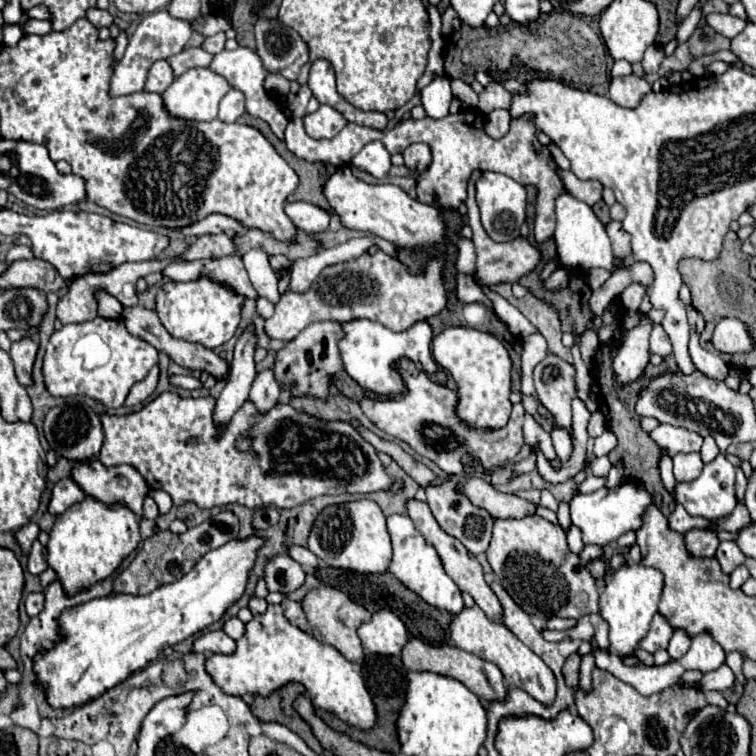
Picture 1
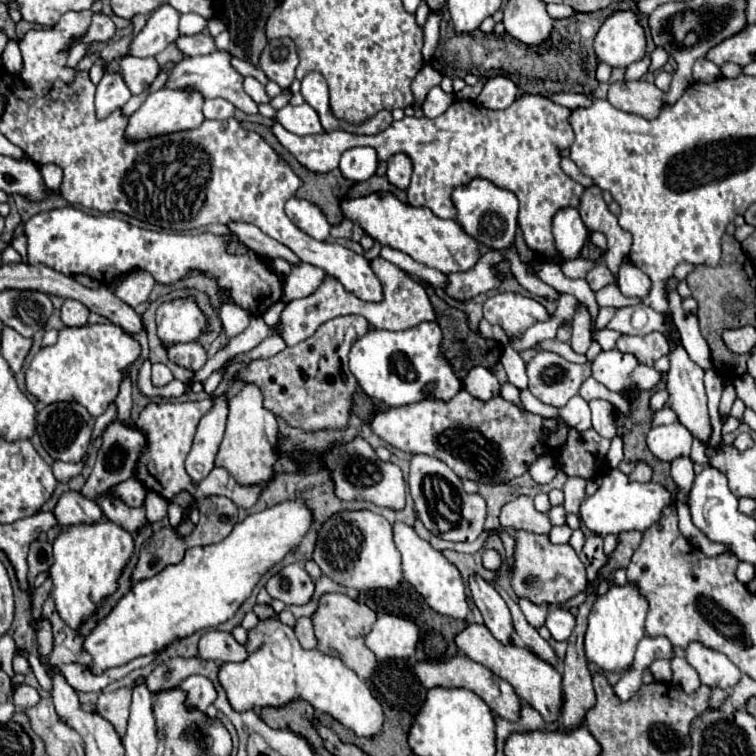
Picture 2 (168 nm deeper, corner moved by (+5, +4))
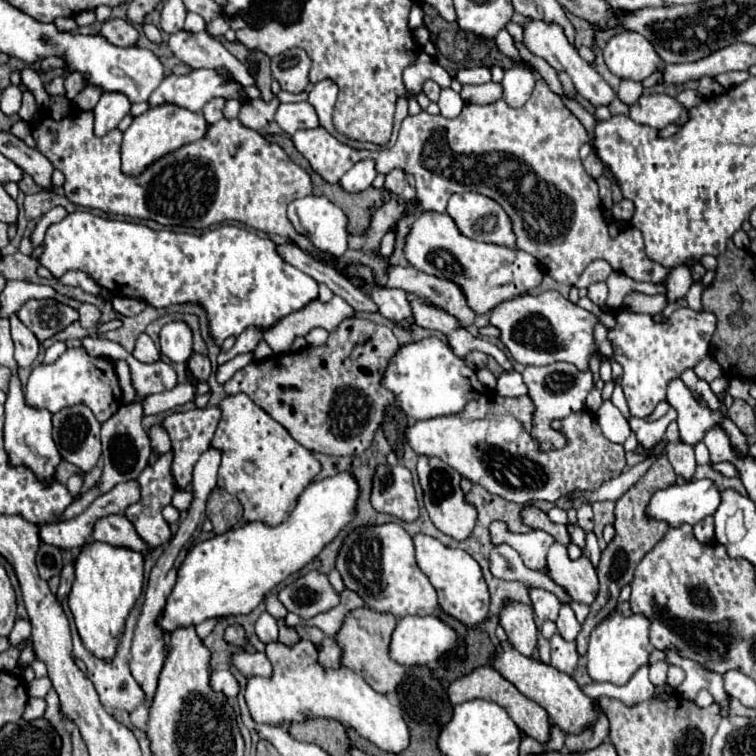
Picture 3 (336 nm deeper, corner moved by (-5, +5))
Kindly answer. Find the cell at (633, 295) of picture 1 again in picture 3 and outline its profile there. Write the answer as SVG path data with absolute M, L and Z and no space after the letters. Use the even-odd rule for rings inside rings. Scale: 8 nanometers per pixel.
M679 265L677 269L671 271L671 275L663 283L667 285L667 297L669 297L669 301L685 297L687 291L689 291L689 287L691 287L691 283L693 283L689 267Z

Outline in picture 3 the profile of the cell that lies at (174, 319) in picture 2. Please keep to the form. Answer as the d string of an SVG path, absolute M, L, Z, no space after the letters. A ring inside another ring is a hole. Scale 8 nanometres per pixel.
M183 321L167 323L159 333L161 355L169 357L173 363L185 363L193 355L193 333Z

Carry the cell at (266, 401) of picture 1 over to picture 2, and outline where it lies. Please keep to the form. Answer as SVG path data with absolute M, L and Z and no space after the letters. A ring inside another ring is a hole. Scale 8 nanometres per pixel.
M247 384L237 396L229 398L229 418L227 430L215 460L215 466L223 466L235 476L235 480L243 486L267 484L273 478L273 464L277 460L277 420L273 412L263 406L261 388L257 384Z

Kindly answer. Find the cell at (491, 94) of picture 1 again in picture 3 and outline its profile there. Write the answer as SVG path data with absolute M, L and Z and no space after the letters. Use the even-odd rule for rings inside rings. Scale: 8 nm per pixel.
M513 67L505 71L503 77L503 99L511 107L521 107L531 97L537 75L527 67Z

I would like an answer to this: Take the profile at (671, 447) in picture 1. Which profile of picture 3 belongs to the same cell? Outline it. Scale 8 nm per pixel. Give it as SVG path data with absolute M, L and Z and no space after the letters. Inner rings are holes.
M671 421L669 427L667 427L667 433L665 433L669 445L667 445L667 457L675 469L675 473L679 477L683 477L685 481L689 481L695 473L695 451L691 445L685 445L681 443L679 439L679 429L677 429L677 421Z

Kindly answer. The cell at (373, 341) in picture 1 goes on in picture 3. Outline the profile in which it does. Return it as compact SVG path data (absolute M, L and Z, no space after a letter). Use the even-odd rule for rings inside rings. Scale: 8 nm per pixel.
M435 337L403 345L391 359L383 385L395 393L399 407L415 421L457 415L471 399L477 399L485 393L485 385L479 383L477 373L469 369L463 359L459 359L441 339Z

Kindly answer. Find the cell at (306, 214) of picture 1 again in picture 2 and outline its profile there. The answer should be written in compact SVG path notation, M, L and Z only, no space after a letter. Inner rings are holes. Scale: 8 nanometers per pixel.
M291 198L285 204L285 214L289 216L289 220L297 228L307 232L315 240L327 240L329 238L331 224L325 220L323 212L315 204L301 200L301 198Z

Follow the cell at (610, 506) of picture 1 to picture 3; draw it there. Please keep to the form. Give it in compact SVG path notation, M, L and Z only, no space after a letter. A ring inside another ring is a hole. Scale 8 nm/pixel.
M693 479L683 485L657 491L649 505L647 515L667 521L671 527L681 523L695 525L707 515L713 515L721 503L721 491L711 479Z

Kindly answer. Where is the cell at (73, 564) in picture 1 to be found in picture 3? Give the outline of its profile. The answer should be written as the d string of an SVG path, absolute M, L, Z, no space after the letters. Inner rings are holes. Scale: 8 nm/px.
M87 543L75 561L75 583L69 593L69 607L87 651L103 661L113 661L125 619L143 591L143 555L131 549L117 549L107 543Z

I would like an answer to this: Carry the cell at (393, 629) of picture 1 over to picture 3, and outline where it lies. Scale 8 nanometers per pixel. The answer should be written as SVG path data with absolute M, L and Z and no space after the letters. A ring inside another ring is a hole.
M409 615L397 621L397 627L393 631L391 639L391 659L401 663L401 665L429 665L443 657L447 651L451 651L457 645L457 635L455 629L451 629L447 623L443 623L435 615Z

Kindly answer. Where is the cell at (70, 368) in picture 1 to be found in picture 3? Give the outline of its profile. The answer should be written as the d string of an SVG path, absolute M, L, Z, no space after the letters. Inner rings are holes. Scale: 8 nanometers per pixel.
M79 347L67 349L51 365L39 365L33 369L25 387L25 401L35 409L47 409L51 413L83 403L95 413L97 421L103 423L121 407L123 393L113 369L113 361L105 357L89 357L87 351Z

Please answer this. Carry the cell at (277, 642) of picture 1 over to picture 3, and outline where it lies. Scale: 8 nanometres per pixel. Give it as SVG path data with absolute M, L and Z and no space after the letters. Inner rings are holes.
M279 641L269 643L267 657L273 665L273 677L249 677L245 691L247 707L257 723L287 725L317 717L335 719L353 727L361 737L383 751L403 753L409 747L409 729L397 701L389 695L379 695L361 675L347 667L323 669L317 663L315 647L309 641L299 641L295 647L285 647Z

